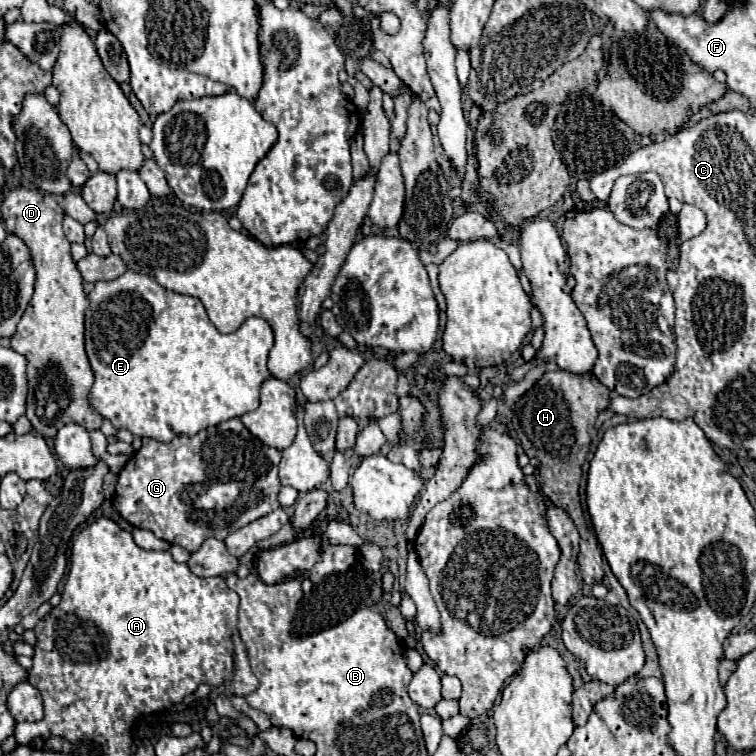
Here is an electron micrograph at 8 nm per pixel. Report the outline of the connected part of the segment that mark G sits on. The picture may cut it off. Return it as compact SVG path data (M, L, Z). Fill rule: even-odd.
M228 419L218 427L208 427L194 437L178 435L170 443L154 439L142 439L140 451L136 451L118 475L116 495L112 499L116 511L134 527L152 531L158 539L180 545L190 553L198 551L204 539L226 539L232 531L268 515L278 509L278 463L280 451L264 445L256 439L240 419Z

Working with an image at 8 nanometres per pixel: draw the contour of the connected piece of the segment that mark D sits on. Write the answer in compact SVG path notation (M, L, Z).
M18 187L4 197L2 217L6 231L18 235L28 245L36 267L32 301L10 339L10 347L30 361L26 417L38 435L50 439L54 439L58 429L68 423L78 423L88 431L100 429L102 417L100 413L94 413L88 403L88 393L94 383L94 373L84 351L84 313L88 301L82 289L82 275L70 257L70 243L62 231L62 207L54 195Z

